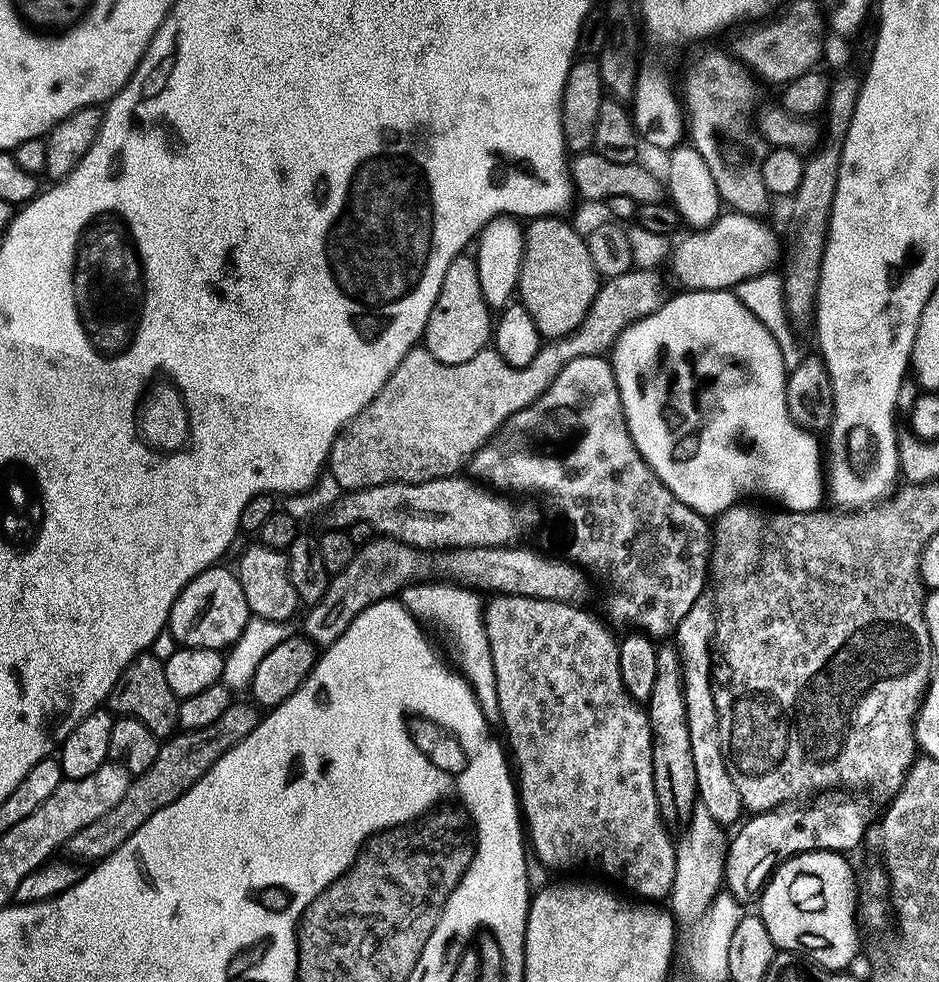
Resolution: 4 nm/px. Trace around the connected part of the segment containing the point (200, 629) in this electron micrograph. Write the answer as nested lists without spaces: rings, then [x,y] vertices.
[[[213,566],[202,574],[198,574],[183,588],[174,602],[172,612],[168,615],[167,631],[177,645],[186,648],[227,649],[246,630],[246,622],[250,618],[246,594],[242,594],[242,586],[238,582],[235,571],[231,567]]]

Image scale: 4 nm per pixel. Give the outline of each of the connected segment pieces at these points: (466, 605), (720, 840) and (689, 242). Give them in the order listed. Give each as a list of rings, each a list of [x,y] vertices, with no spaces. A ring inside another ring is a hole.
[[[421,582],[405,588],[399,593],[398,599],[406,611],[417,620],[421,622],[429,620],[430,623],[437,624],[442,631],[452,635],[452,644],[456,647],[456,660],[460,663],[459,671],[471,686],[484,715],[492,718],[498,712],[496,679],[484,629],[484,604],[476,596],[477,593],[473,589],[462,588],[451,582]]]
[[[697,801],[687,819],[688,826],[680,839],[677,839],[676,845],[676,860],[675,860],[675,874],[674,886],[671,887],[671,894],[668,897],[670,903],[669,909],[673,917],[679,922],[693,923],[702,916],[702,914],[709,908],[712,901],[716,899],[721,891],[724,879],[724,858],[727,852],[728,834],[720,824],[715,822],[714,818],[710,817],[709,810],[706,806]]]
[[[728,210],[708,228],[689,231],[689,236],[670,252],[672,276],[681,284],[679,287],[694,292],[723,292],[735,289],[747,279],[773,271],[781,259],[782,244],[780,248],[779,238],[764,222],[755,216]]]

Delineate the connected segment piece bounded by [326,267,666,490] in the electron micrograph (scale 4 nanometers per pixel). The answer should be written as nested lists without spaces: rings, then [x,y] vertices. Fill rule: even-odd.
[[[633,267],[626,274],[607,277],[601,283],[584,321],[570,334],[541,343],[538,354],[534,354],[534,362],[521,368],[510,366],[510,362],[503,360],[492,346],[483,348],[467,362],[457,364],[438,362],[438,358],[434,358],[434,354],[430,354],[422,346],[411,348],[402,362],[398,362],[382,390],[378,390],[374,399],[334,438],[328,455],[327,471],[344,490],[369,488],[391,480],[405,480],[413,484],[457,475],[472,456],[500,432],[503,424],[515,412],[535,403],[568,362],[584,355],[605,355],[635,320],[658,311],[666,299],[666,293],[660,289],[664,284],[660,274],[655,268]]]

